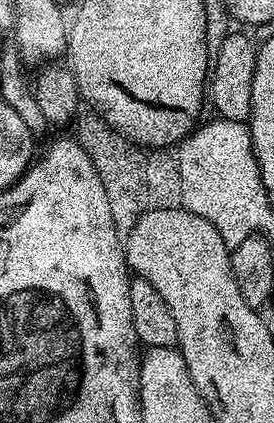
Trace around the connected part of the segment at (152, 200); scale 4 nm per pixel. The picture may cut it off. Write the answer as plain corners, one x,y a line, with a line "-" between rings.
89,106
79,107
76,113
78,133
76,139
82,149
92,158
100,182
108,194
108,206
112,206
112,222
120,234
128,234
138,220
154,210
176,208
181,205
180,174
173,159
165,160
165,155
143,150
113,132
101,116

